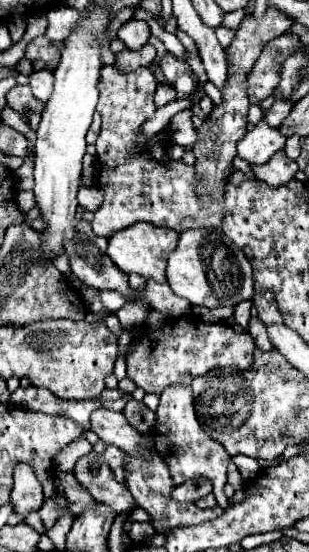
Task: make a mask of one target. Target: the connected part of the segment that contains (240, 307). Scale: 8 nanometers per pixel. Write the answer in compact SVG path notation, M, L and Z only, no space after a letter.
M242 301L242 303L238 303L236 309L234 309L236 323L242 325L244 329L248 327L248 321L250 321L250 309L252 309L252 303L250 303L250 301Z

